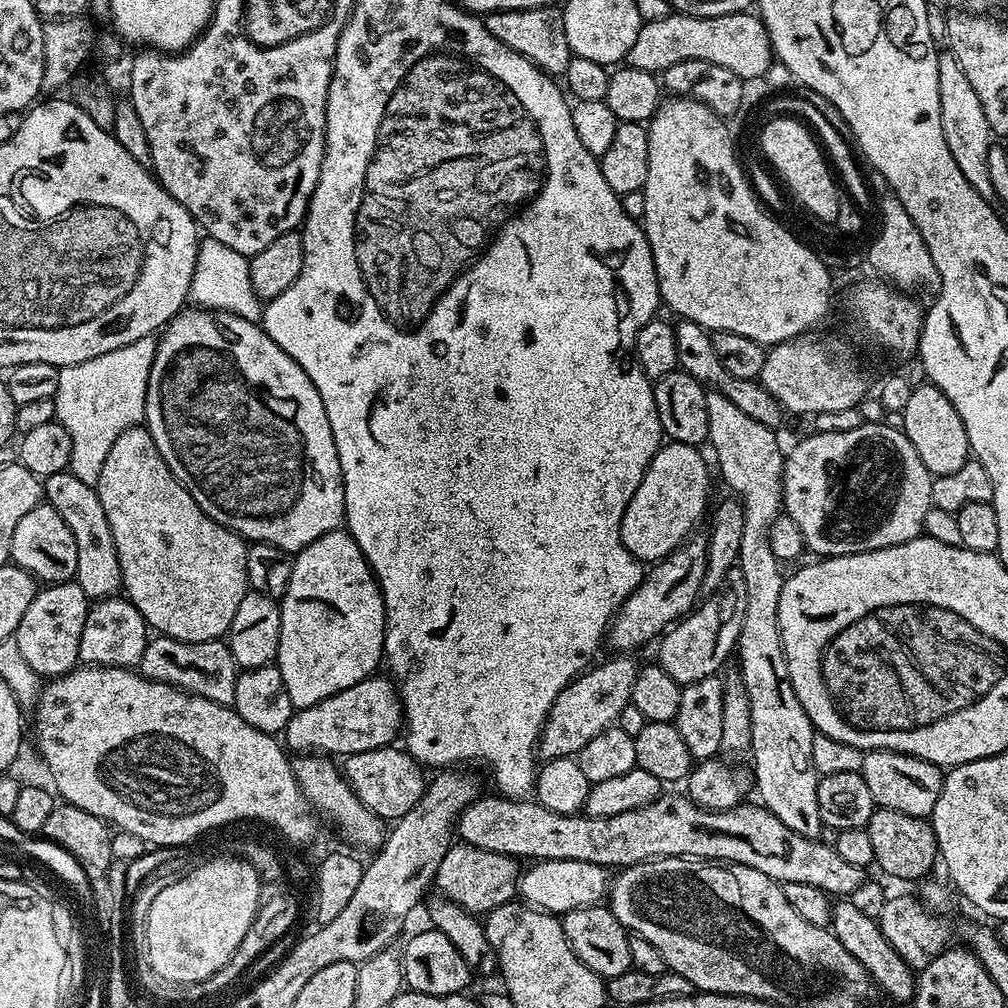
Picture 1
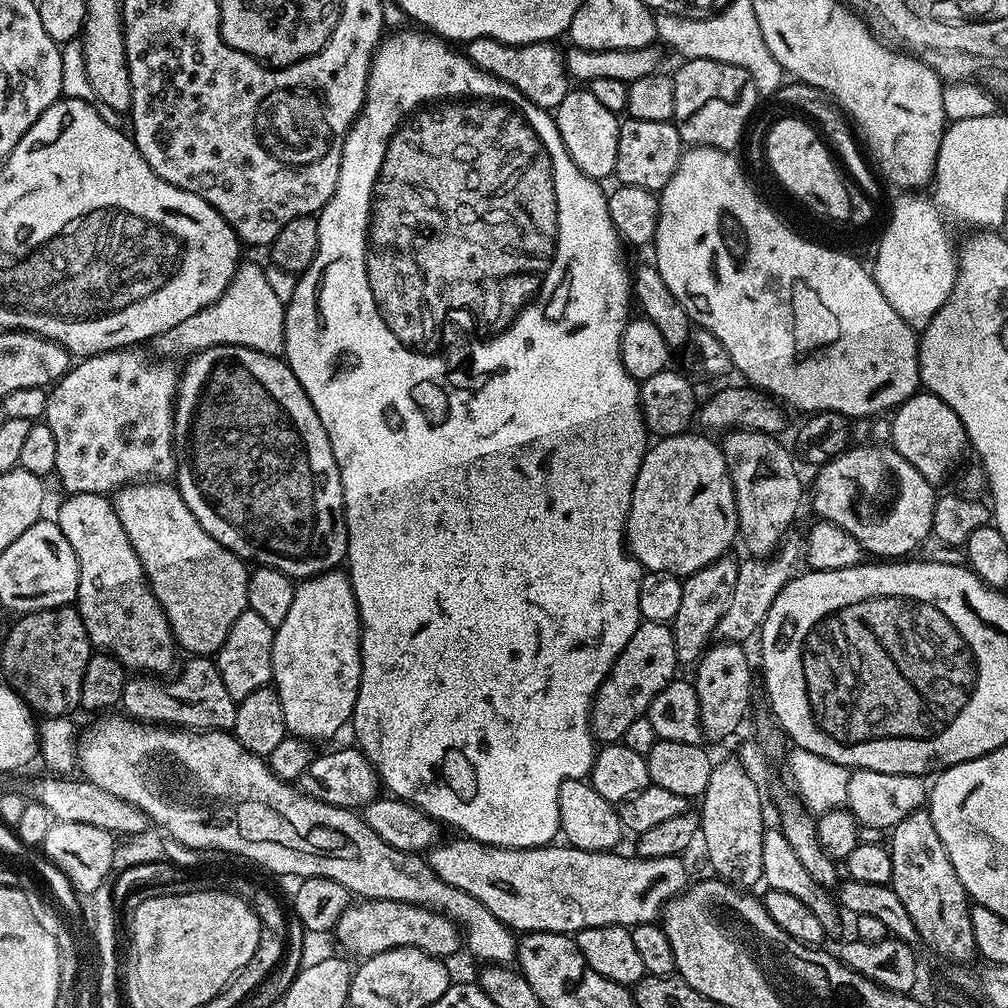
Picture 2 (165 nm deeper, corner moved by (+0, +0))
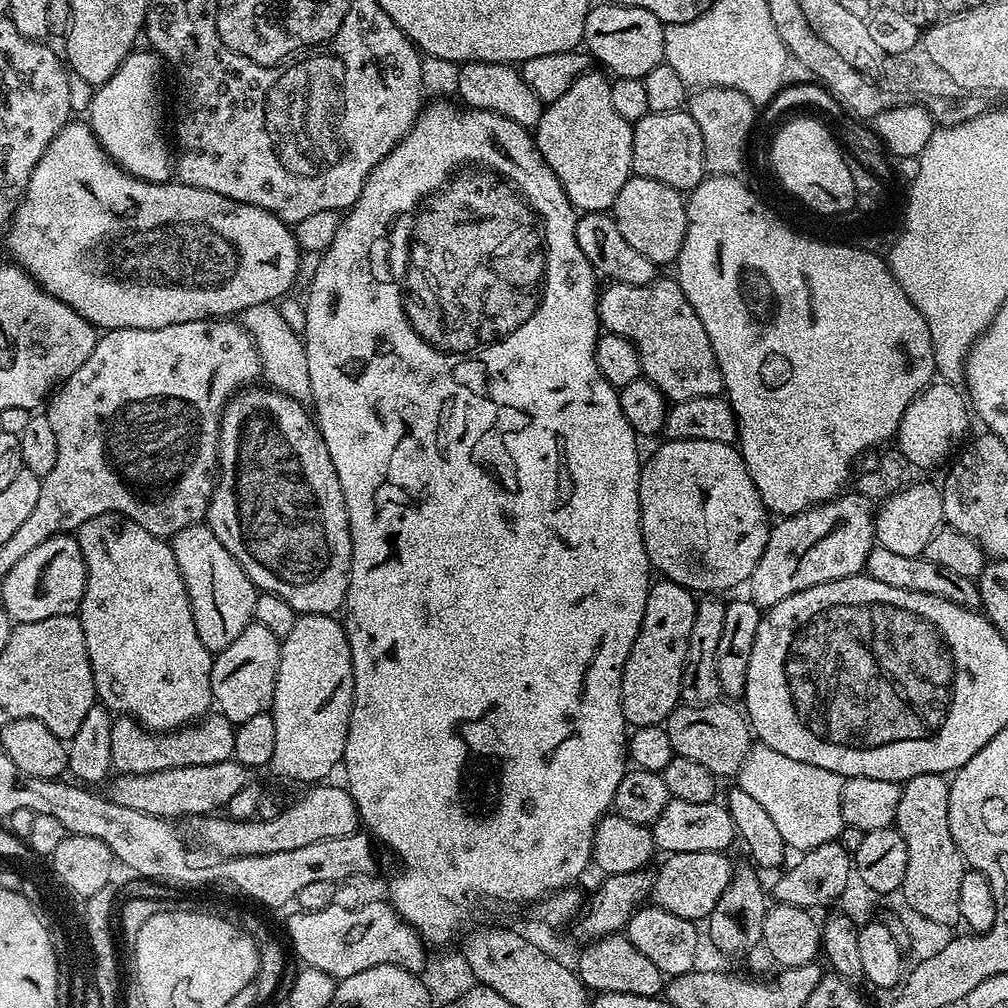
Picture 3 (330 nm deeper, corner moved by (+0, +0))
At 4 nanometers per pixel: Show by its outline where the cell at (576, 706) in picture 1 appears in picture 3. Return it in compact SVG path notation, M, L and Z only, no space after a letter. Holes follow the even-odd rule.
M660 578L657 581L657 584L655 581L649 587L640 633L626 658L622 674L622 714L633 729L645 728L651 724L663 725L669 714L681 703L680 687L682 670L686 662L686 646L690 642L690 629L694 626L697 597L692 589L683 588L673 580Z

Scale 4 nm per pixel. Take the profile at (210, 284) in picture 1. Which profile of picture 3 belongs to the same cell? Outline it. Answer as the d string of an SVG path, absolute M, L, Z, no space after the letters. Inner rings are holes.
M275 303L250 306L242 313L242 323L256 344L263 379L275 391L294 398L299 404L307 405L312 399L312 391L310 390L310 366L306 363L304 341L301 333L297 329L295 332L288 325L287 318L276 307Z

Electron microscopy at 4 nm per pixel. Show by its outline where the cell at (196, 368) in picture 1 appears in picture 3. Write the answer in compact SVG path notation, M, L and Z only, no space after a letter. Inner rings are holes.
M244 386L236 395L231 396L220 419L220 449L216 455L218 461L218 475L212 490L212 497L208 503L206 523L208 528L230 550L230 554L246 570L260 592L269 592L282 602L290 602L290 606L297 614L310 616L331 616L339 613L345 607L344 599L348 593L348 575L352 565L352 543L350 542L350 526L346 514L346 502L342 494L342 486L338 482L338 474L334 470L334 462L330 462L330 450L326 450L326 442L322 438L316 421L310 415L305 405L299 404L294 398L273 390L271 387Z

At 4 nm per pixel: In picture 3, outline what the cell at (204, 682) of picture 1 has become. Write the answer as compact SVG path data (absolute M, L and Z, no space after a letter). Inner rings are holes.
M209 714L183 730L173 730L167 734L142 730L141 725L131 718L116 718L110 730L112 767L120 774L154 774L158 770L171 768L210 766L233 759L235 737L235 727L219 714Z

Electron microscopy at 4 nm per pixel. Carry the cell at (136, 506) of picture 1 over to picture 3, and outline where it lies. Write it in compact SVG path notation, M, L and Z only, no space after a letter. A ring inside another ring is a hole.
M207 523L186 526L171 537L170 543L178 570L186 582L198 638L202 638L202 646L206 646L209 652L218 653L230 646L230 642L234 642L234 638L238 638L238 634L253 623L252 611L258 589L246 570L242 570L239 562L232 557L230 550L226 550L226 546L214 538Z

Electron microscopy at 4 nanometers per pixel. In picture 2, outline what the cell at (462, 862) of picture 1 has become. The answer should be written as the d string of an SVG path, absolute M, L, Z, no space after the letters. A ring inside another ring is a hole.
M364 900L353 903L342 914L334 929L334 937L349 952L349 957L367 958L382 954L396 947L418 947L424 949L432 956L449 958L456 952L456 940L458 944L458 928L451 920L437 914L430 908L422 908L418 904L403 904L397 900Z

